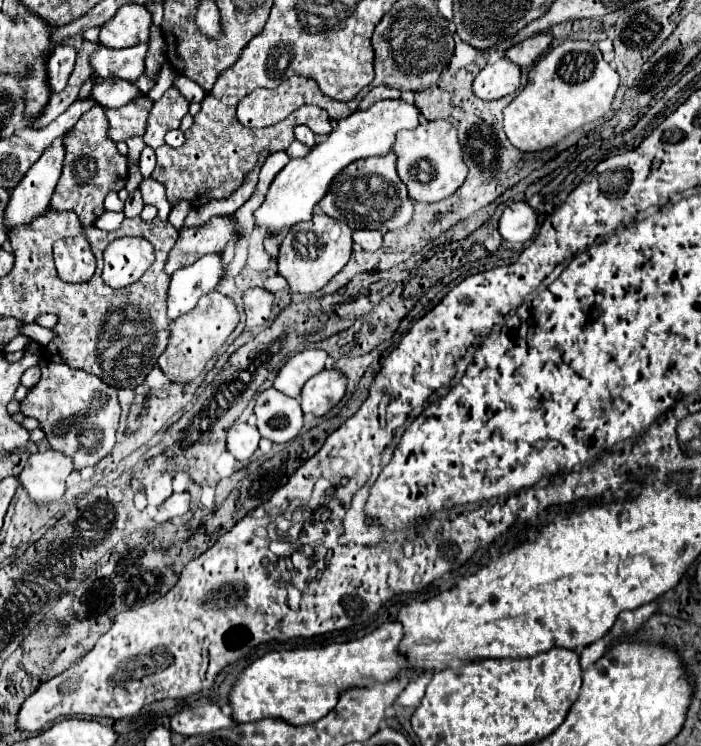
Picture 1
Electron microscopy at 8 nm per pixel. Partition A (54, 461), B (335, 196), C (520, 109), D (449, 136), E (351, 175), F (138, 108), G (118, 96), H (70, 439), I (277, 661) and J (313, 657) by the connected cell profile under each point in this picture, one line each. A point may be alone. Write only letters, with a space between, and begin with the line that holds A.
A
B E
C
D
F
G
H
I J

